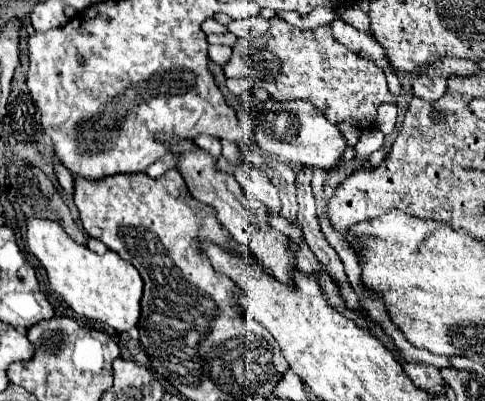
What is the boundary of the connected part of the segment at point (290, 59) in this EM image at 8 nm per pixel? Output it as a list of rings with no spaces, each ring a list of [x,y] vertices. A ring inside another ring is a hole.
[[[281,17],[269,19],[271,27],[265,35],[255,39],[237,39],[231,59],[225,63],[225,77],[249,77],[255,87],[265,89],[271,99],[311,101],[331,123],[351,123],[359,129],[369,129],[377,115],[377,105],[395,103],[383,71],[337,39],[333,39],[329,25],[303,31],[289,25]],[[277,59],[277,71],[275,71]]]

